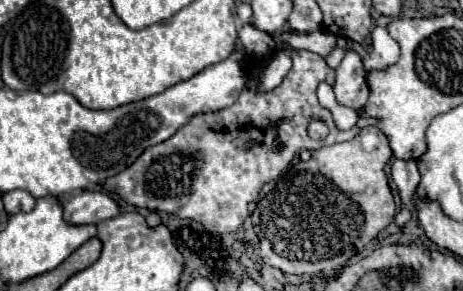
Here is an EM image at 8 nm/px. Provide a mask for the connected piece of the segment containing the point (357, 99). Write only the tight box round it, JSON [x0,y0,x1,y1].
[333,51,367,107]

